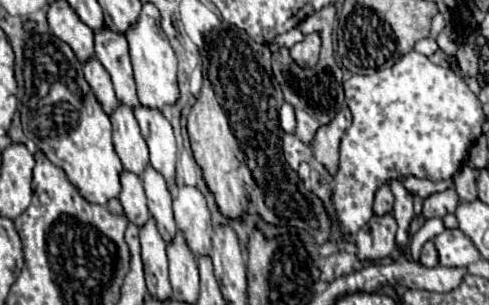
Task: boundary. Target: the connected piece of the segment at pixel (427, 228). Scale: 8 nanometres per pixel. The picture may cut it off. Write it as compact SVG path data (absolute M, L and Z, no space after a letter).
M429 219L413 237L411 237L411 243L409 243L409 251L411 251L411 257L413 261L419 261L419 255L421 255L421 247L427 239L433 239L435 235L439 235L443 231L443 221L441 219Z

